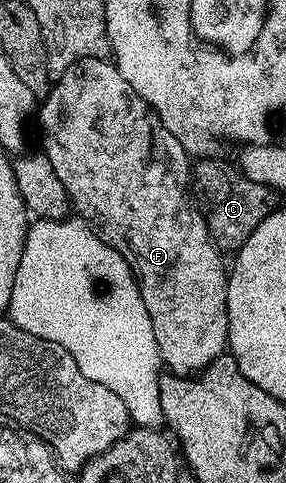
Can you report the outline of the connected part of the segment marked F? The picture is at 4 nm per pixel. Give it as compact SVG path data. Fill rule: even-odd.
M89 57L64 70L51 84L49 93L46 94L37 110L36 121L37 117L38 125L42 128L43 133L42 145L40 145L41 152L45 153L48 163L52 163L52 171L56 171L60 183L64 183L64 191L68 191L73 212L89 225L91 231L105 245L112 247L128 263L140 295L144 299L148 319L152 319L152 335L156 335L156 347L162 356L163 366L176 377L192 377L201 373L214 360L223 356L228 349L228 299L226 298L228 269L225 264L222 266L223 254L215 245L214 240L210 238L205 217L192 204L190 190L191 154L186 152L180 139L176 139L176 135L172 135L172 131L168 131L168 127L164 127L164 123L156 115L153 107L140 94L132 91L128 79L124 79L124 75L120 75L117 65L110 59Z

